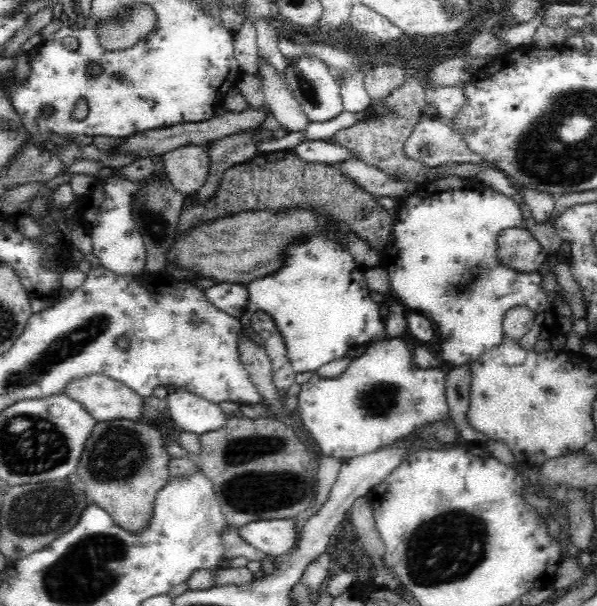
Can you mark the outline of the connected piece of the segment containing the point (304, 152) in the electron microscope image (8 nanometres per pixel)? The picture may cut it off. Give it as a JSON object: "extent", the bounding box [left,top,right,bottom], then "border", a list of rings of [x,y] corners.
{"extent":[293,140,356,165],"border":[[[332,140],[300,142],[293,148],[293,151],[306,162],[318,162],[325,165],[340,164],[344,160],[356,158],[350,149]]]}

